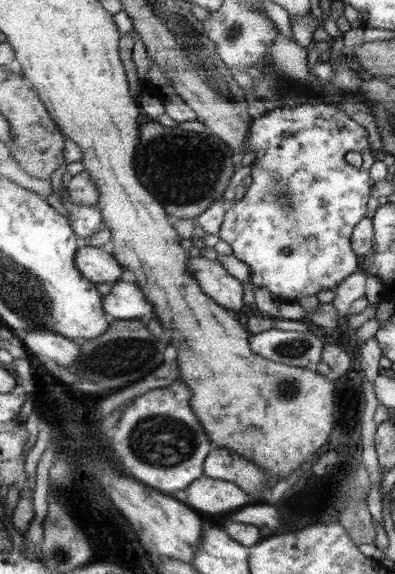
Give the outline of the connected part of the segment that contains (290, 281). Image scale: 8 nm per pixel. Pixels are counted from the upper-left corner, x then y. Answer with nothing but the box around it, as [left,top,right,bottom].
[218,100,374,302]

